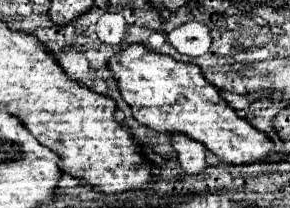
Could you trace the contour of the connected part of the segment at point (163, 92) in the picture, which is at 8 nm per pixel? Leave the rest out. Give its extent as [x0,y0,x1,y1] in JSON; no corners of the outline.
[108,44,274,164]

